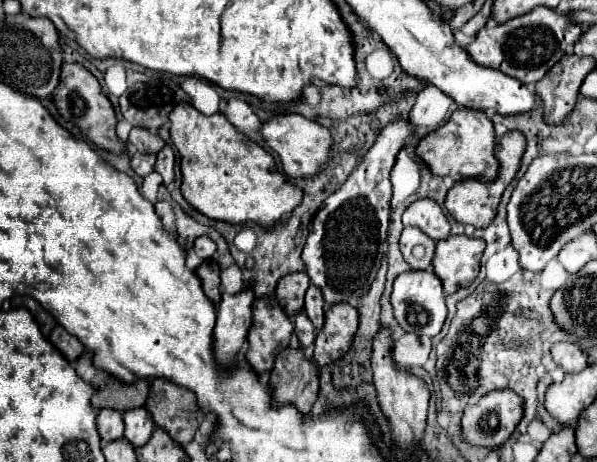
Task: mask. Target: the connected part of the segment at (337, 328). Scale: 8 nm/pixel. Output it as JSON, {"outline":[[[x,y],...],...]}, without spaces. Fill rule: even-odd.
{"outline":[[[337,303],[327,309],[325,325],[315,339],[315,359],[319,367],[331,365],[337,357],[345,355],[345,349],[353,343],[357,325],[359,313],[349,303]]]}

